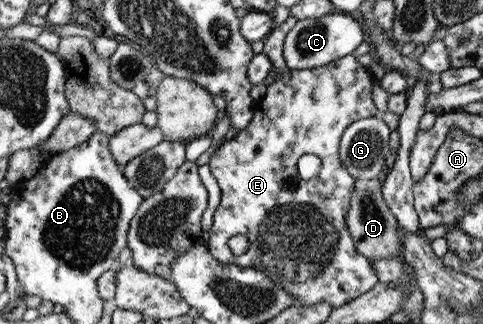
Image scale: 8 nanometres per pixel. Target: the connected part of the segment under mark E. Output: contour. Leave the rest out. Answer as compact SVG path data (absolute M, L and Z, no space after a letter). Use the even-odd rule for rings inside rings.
M349 54L333 62L327 63L325 66L301 70L287 70L266 86L263 98L260 98L260 100L256 102L256 114L251 117L249 124L245 126L245 129L237 131L229 141L224 140L220 147L210 156L208 161L211 176L215 178L215 182L217 182L220 192L219 204L213 212L211 226L207 231L208 241L205 244L209 254L211 254L215 260L227 265L232 264L247 269L251 268L258 270L259 273L263 273L267 278L270 278L270 281L281 285L282 289L285 289L289 293L289 296L295 299L301 306L326 302L331 308L337 308L353 300L355 297L358 297L360 294L363 294L377 284L378 280L370 264L370 260L354 249L354 240L346 229L344 218L348 209L348 200L358 182L347 172L347 170L345 170L345 167L339 160L338 153L340 137L351 122L361 120L361 118L376 116L378 114L378 110L373 104L371 94L374 83L375 78L369 74L367 68L363 67L357 62L353 55ZM303 154L315 154L315 156L318 156L321 165L317 175L308 180L303 180L299 177L295 165L297 158L303 156ZM235 234L245 236L248 242L247 249L239 256L233 255L231 251L229 251L229 247L227 247L227 239L231 238L231 236L235 236Z

